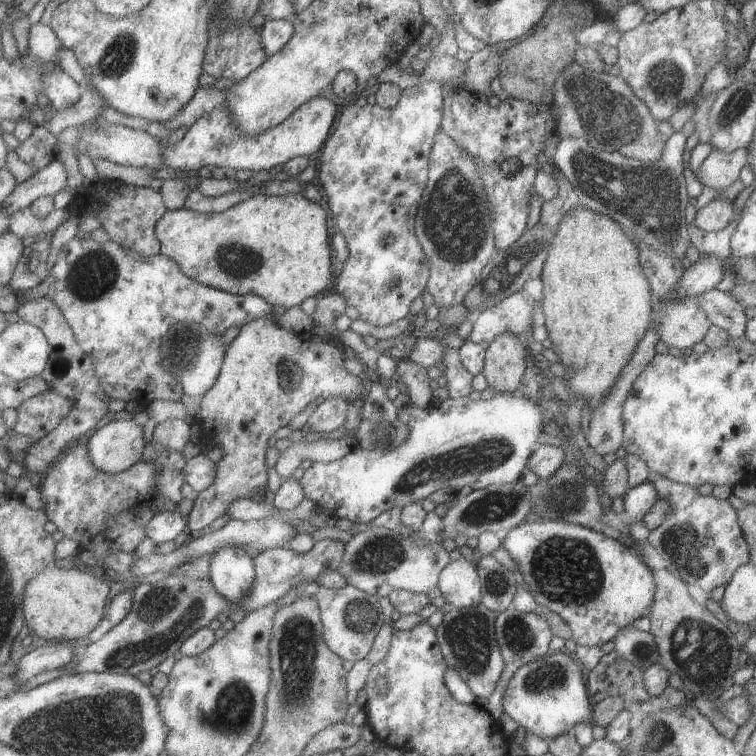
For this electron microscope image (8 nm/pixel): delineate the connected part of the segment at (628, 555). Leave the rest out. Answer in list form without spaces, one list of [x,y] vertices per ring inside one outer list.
[[[565,519],[534,523],[525,520],[503,537],[502,544],[523,574],[526,588],[535,601],[560,614],[570,624],[572,640],[577,645],[600,647],[635,619],[647,617],[651,610],[655,592],[652,570],[623,540],[607,537]]]

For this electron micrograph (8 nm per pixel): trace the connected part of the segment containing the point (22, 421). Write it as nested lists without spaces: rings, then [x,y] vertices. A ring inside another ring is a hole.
[[[45,391],[17,408],[19,413],[12,433],[30,436],[35,444],[40,438],[55,430],[72,408],[71,399],[55,391]]]

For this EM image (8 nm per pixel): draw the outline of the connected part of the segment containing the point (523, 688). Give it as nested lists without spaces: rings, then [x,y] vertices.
[[[566,651],[549,652],[524,664],[511,678],[505,691],[504,712],[523,726],[526,732],[542,738],[548,744],[556,736],[571,732],[574,724],[591,722],[587,691],[581,672],[573,662],[573,654]]]

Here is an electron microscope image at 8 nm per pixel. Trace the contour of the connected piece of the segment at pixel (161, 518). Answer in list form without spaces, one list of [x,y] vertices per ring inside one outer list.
[[[169,510],[157,513],[149,521],[146,528],[146,536],[161,544],[175,540],[181,532],[188,531],[187,516]]]

